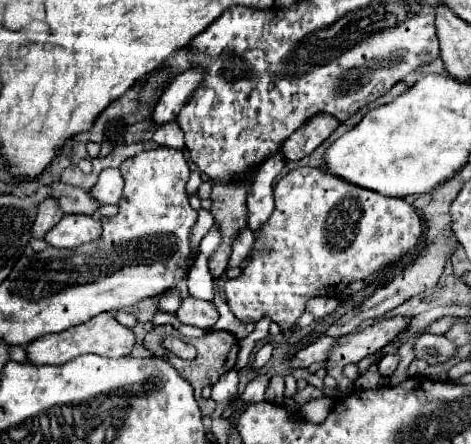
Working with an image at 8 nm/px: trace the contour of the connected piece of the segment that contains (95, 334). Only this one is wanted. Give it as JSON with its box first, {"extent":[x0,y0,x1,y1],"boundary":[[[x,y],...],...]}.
{"extent":[27,313,135,365],"boundary":[[[103,313],[103,315],[97,315],[95,319],[89,319],[87,323],[81,323],[79,327],[69,327],[67,331],[43,335],[43,337],[31,341],[27,345],[27,359],[33,365],[63,365],[85,353],[119,359],[119,357],[127,357],[131,353],[133,345],[135,345],[133,329],[121,325],[113,313]]]}

